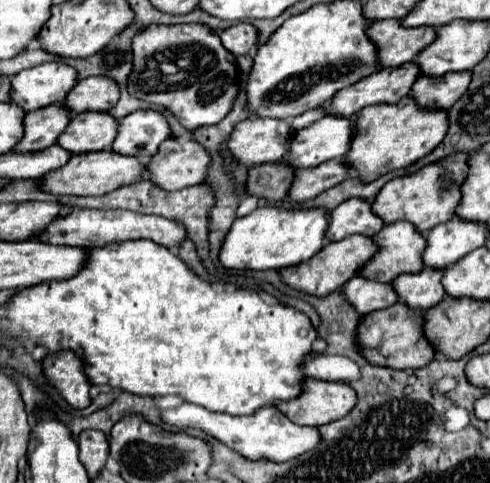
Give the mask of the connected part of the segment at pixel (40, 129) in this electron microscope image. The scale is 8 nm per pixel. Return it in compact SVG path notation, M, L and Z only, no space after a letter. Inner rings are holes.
M48 105L26 113L24 117L24 137L16 145L16 153L34 153L56 143L58 135L68 125L68 111L62 105Z

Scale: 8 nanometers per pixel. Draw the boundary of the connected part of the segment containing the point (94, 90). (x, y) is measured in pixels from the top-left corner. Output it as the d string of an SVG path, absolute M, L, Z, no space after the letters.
M88 77L80 79L74 89L66 95L64 107L72 113L84 113L84 111L110 111L120 97L120 91L116 83L108 77Z

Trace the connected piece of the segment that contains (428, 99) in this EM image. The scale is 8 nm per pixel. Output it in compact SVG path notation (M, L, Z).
M470 71L446 73L444 77L418 77L410 95L422 109L448 109L468 89L470 77Z

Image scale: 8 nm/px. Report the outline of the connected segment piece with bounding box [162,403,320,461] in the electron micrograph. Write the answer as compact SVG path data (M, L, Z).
M182 403L176 409L164 409L162 421L168 425L174 425L178 429L200 429L206 435L222 441L236 453L240 453L246 459L268 459L268 461L288 461L292 457L298 457L306 451L312 451L320 443L320 433L316 427L302 427L286 419L276 407L268 405L268 409L258 409L258 413L252 413L248 417L232 417L228 413L212 413L200 405Z

